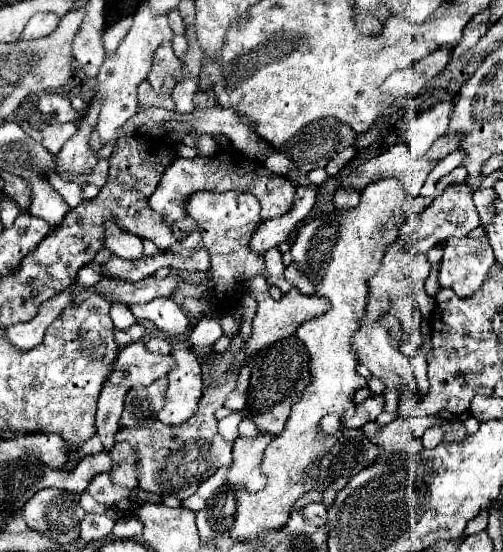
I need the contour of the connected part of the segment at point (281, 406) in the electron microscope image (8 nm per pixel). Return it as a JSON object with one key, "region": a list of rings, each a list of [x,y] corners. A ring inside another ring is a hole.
{"region":[[[288,336],[264,348],[260,354],[256,354],[254,360],[250,362],[250,368],[252,368],[252,378],[248,388],[248,404],[242,414],[256,424],[260,434],[278,436],[286,426],[292,404],[300,400],[304,388],[310,384],[308,348],[296,336]]]}

